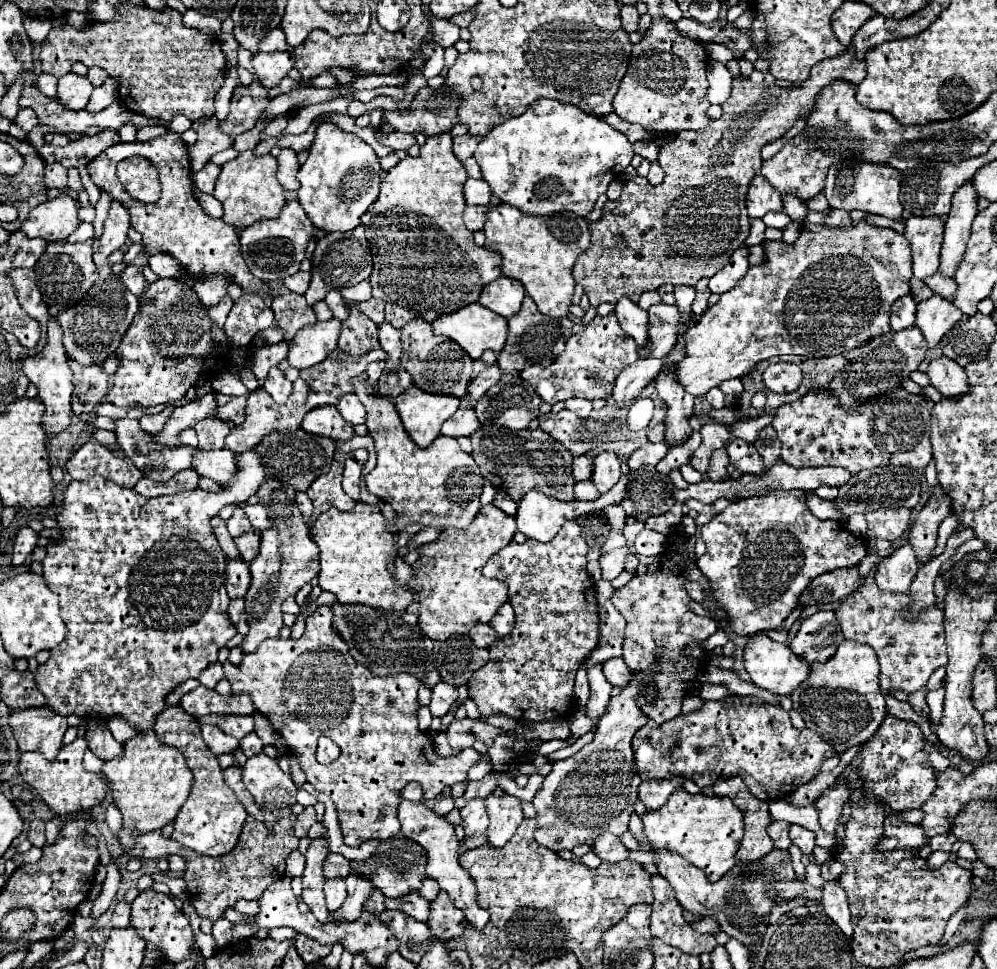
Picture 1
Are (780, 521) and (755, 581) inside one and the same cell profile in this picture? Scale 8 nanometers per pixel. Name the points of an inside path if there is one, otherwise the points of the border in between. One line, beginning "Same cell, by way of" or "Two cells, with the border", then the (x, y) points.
Same cell, by way of (772, 551)

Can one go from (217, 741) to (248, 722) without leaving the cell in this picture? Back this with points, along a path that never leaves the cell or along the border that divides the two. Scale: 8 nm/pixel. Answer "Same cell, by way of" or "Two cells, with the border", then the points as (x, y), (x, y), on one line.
Two cells, with the border (201, 725), (209, 724), (209, 726), (218, 726), (219, 730), (222, 730), (226, 735), (235, 737), (239, 740)

